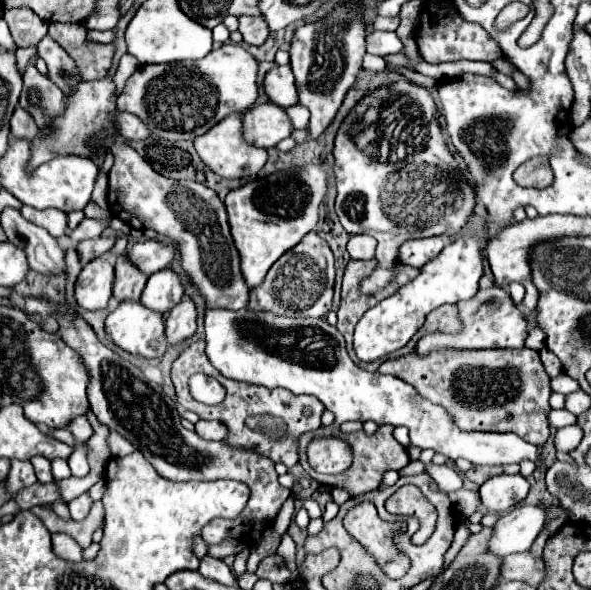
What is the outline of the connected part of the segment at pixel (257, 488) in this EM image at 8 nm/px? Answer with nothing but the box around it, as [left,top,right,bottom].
[57,249,291,545]

